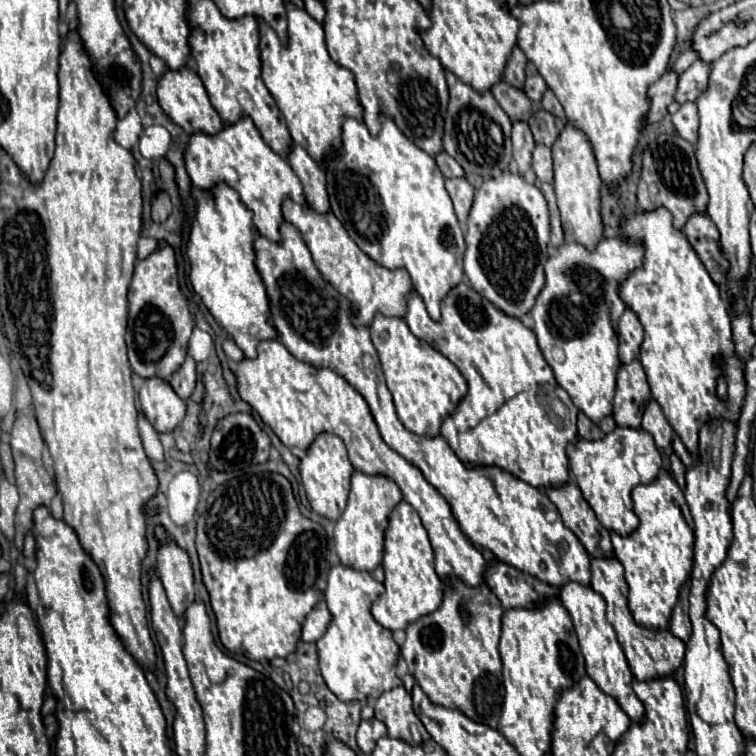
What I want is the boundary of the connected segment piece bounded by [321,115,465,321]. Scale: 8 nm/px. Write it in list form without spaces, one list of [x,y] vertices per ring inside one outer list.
[[[381,115],[381,125],[383,129],[379,131],[377,137],[373,137],[367,131],[365,123],[353,117],[345,119],[341,133],[341,147],[331,151],[321,161],[321,169],[325,171],[327,177],[331,211],[351,233],[351,239],[373,261],[379,261],[379,265],[387,269],[405,267],[409,271],[413,287],[423,297],[431,319],[439,321],[441,299],[451,291],[451,287],[463,281],[463,251],[465,251],[463,231],[455,217],[451,199],[445,191],[443,185],[445,177],[443,173],[439,173],[435,159],[427,155],[423,149],[419,149],[411,139],[407,139],[391,117]]]

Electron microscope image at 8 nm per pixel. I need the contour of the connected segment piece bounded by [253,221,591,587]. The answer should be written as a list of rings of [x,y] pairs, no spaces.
[[[283,221],[279,233],[281,241],[269,241],[265,235],[257,235],[253,249],[255,267],[267,289],[269,325],[277,329],[279,341],[287,351],[299,361],[327,367],[343,375],[347,383],[363,395],[383,441],[421,469],[427,483],[451,505],[455,521],[475,545],[489,549],[497,559],[553,587],[563,585],[563,581],[583,581],[583,585],[589,585],[589,555],[575,533],[563,525],[557,507],[549,501],[545,491],[527,485],[497,465],[475,465],[471,469],[455,455],[445,437],[425,437],[405,429],[385,385],[369,327],[355,327],[351,321],[353,315],[357,315],[353,303],[329,281],[325,289],[325,279],[315,267],[299,229]]]

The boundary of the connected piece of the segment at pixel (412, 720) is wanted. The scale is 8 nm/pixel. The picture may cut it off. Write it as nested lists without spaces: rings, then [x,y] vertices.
[[[405,687],[383,691],[375,701],[375,717],[387,725],[389,737],[415,743],[411,735],[411,725],[415,725],[417,731],[421,733],[421,739],[429,739],[429,733],[425,731],[423,723],[413,713],[411,695],[405,691]]]

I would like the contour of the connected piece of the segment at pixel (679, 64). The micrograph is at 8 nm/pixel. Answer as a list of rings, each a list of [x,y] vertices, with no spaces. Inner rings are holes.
[[[687,49],[687,51],[683,51],[681,55],[679,55],[679,59],[671,65],[671,71],[675,71],[675,73],[683,73],[683,71],[687,71],[689,67],[691,67],[691,63],[697,59],[697,53],[693,53],[691,49]]]

